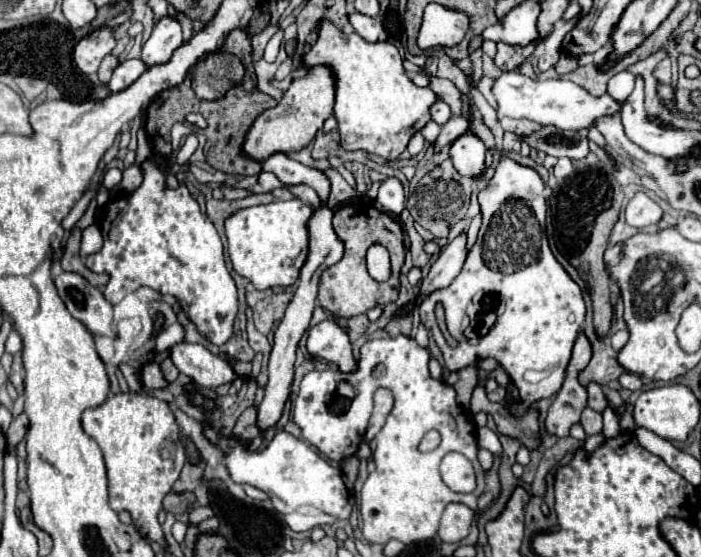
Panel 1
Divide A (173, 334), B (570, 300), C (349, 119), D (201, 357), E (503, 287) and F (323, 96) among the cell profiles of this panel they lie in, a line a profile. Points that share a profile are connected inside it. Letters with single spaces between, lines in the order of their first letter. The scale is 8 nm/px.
A
B E
C
D
F

